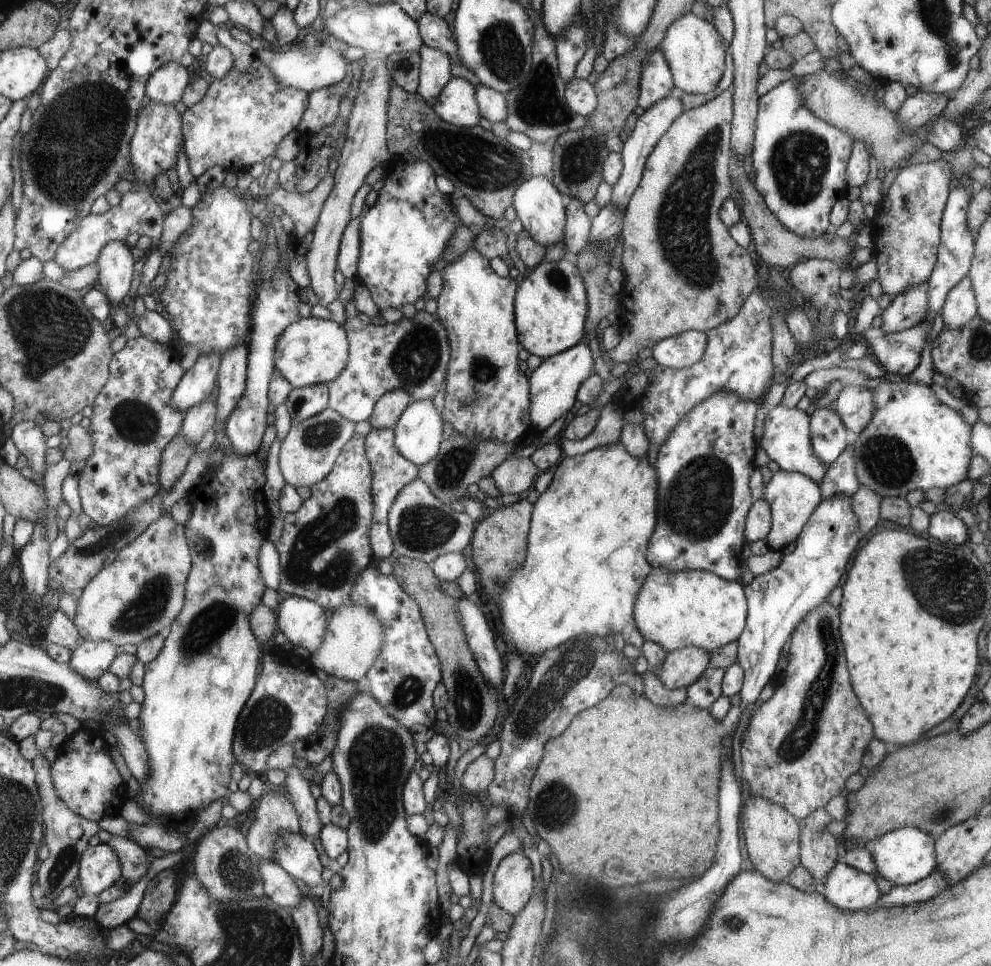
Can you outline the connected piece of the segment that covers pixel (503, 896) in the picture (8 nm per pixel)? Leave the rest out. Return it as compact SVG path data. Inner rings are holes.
M522 850L513 851L498 862L493 873L492 900L513 917L532 894L531 865Z

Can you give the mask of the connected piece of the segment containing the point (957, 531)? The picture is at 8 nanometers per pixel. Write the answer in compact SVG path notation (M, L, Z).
M934 512L929 516L927 534L937 541L960 545L967 540L965 538L965 524L953 516L953 512Z

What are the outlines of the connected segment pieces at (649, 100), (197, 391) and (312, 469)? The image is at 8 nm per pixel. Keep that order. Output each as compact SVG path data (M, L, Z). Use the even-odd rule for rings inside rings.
M658 49L651 50L641 66L638 106L647 110L655 101L667 96L674 87L664 55Z
M199 354L173 390L173 398L169 400L173 410L187 410L210 396L219 366L219 354Z
M325 407L319 414L292 424L281 441L278 465L283 480L291 486L312 487L323 480L332 470L344 445L351 440L355 423L343 418L337 411Z

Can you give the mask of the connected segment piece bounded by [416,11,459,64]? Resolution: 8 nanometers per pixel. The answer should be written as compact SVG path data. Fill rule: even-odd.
M425 11L417 18L416 24L418 36L423 45L445 52L449 56L450 64L459 64L459 56L455 54L457 46L455 46L453 34L451 34L443 18Z

